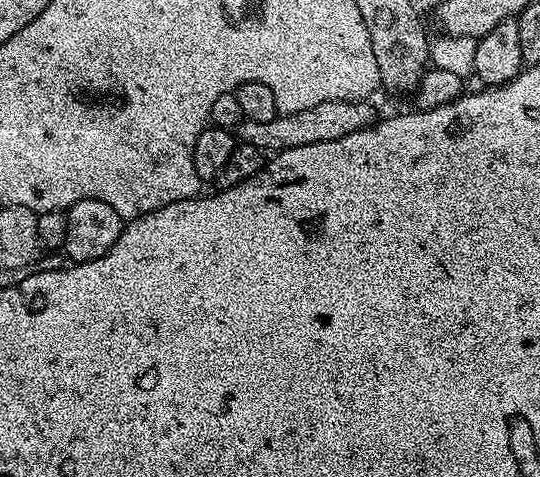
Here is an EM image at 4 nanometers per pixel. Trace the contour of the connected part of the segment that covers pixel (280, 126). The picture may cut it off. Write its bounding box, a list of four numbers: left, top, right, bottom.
[239,100,374,154]

